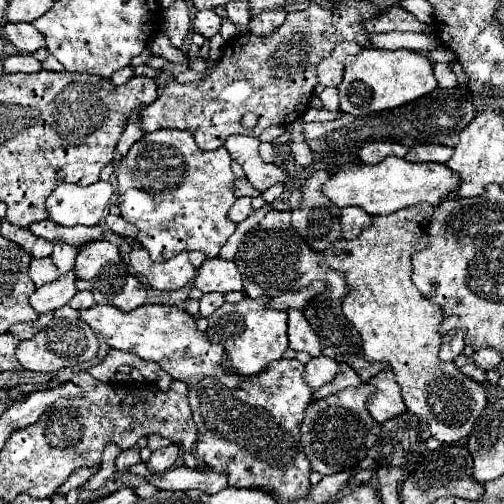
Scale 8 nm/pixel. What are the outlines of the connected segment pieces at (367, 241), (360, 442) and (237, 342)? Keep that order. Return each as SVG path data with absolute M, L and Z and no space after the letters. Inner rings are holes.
M421 202L413 208L397 210L397 214L373 216L371 226L363 228L355 240L337 240L323 254L325 254L327 264L333 270L339 270L345 274L349 292L343 298L343 314L363 338L363 358L367 362L387 362L389 368L395 372L395 378L401 386L407 410L429 424L433 438L449 444L449 442L467 438L473 432L473 428L477 426L487 406L487 390L483 384L465 376L455 366L455 362L439 360L437 352L441 344L439 328L443 322L443 310L439 304L419 294L419 290L411 282L411 274L413 274L411 256L427 248L431 216L433 216L433 206L427 202Z
M363 382L355 388L345 388L337 394L309 402L305 410L305 420L301 424L301 444L313 470L329 476L341 470L351 470L367 458L369 448L375 446L381 434L381 424L371 418L365 404L373 392L375 386Z
M269 296L257 300L243 298L237 304L223 304L217 312L209 316L207 336L213 344L221 344L227 350L227 364L243 376L259 374L269 362L279 360L287 350L287 312L269 310Z

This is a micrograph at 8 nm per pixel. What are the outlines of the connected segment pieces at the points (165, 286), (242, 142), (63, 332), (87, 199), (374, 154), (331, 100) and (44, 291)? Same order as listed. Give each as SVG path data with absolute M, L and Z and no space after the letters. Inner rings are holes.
M133 248L129 258L135 272L145 276L145 280L155 290L179 290L195 278L195 268L189 262L189 252L181 252L165 262L155 262L149 258L145 248Z
M233 135L227 138L225 148L229 150L231 158L241 164L247 180L259 190L265 192L277 182L285 182L285 170L277 164L265 164L259 156L260 141L258 138Z
M55 318L47 328L37 332L31 340L23 340L17 348L17 360L31 372L57 372L61 368L75 368L95 358L99 350L99 338L83 320Z
M99 180L87 188L63 182L47 198L49 220L61 222L61 226L95 226L103 218L103 210L109 204L111 196L111 182Z
M369 142L361 148L359 158L365 164L377 164L387 156L405 158L405 154L407 154L407 148L401 146L401 144L395 144L395 142Z
M325 88L319 94L319 100L325 106L325 110L339 110L339 98L337 98L337 90L335 88Z
M69 270L67 274L61 274L57 280L37 288L29 298L29 304L39 314L45 314L49 310L57 310L57 308L65 306L77 294L77 288L75 288L77 280L79 280L77 272Z

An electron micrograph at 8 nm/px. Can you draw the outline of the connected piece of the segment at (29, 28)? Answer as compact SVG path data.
M5 24L3 28L5 38L21 52L21 54L33 54L37 48L45 46L45 38L33 28L33 24Z

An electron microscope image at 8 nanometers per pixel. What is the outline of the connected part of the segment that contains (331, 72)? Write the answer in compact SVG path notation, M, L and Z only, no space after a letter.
M343 42L341 46L337 46L337 50L317 66L319 82L323 86L339 86L341 78L343 78L345 58L349 54L357 54L359 50L361 50L361 46L355 42Z

